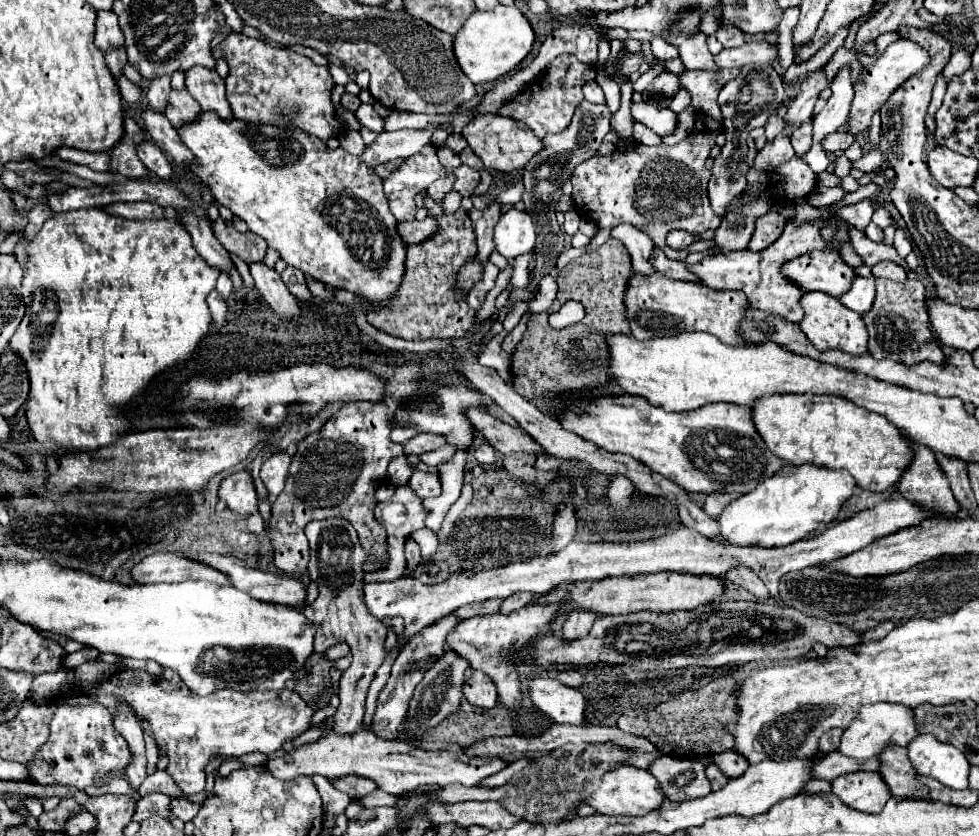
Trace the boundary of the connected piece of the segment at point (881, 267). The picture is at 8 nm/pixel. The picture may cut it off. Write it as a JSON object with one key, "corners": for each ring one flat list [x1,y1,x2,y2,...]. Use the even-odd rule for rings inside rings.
{"corners":[[880,262,880,264,872,266,870,270,872,270,872,276,876,276,876,278,890,278,894,282,906,282,906,278,908,278,906,270,900,268,898,264,894,264,894,262]]}

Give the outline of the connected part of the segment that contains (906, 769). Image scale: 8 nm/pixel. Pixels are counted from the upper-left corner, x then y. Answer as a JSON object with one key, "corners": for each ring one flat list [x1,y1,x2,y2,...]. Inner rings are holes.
{"corners":[[886,746,886,750,878,754,878,760,878,774,884,778,894,798,928,798,928,790,920,788,916,780,916,770,908,760,906,748]]}

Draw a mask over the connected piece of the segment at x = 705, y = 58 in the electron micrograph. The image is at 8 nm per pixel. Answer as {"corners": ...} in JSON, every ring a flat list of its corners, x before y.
{"corners":[[702,32,692,34,692,38,686,38,686,34,674,34,674,38,666,38,666,42,680,50,680,60,686,70,718,70]]}

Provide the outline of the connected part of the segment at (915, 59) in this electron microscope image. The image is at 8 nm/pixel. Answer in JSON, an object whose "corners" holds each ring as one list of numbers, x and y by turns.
{"corners":[[896,40,892,42,884,54,870,66,864,66,858,82,854,84,854,102,850,106,850,114,846,118,846,132,856,136,864,130,870,128,870,118,874,112,880,110,880,106,886,102,886,98,902,84,906,82,912,74,916,74,918,70,922,70,926,64,930,62,928,52,924,48,920,48,918,44,910,42,910,40]]}

